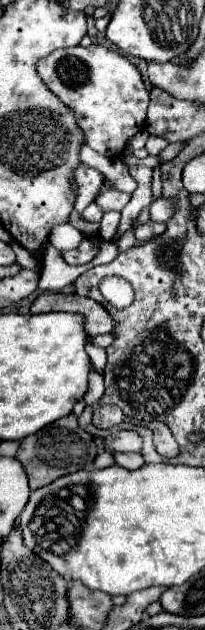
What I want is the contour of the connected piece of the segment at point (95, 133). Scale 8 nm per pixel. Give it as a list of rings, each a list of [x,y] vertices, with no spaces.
[[[101,45],[69,47],[51,53],[37,63],[39,77],[45,85],[75,113],[85,143],[99,155],[121,157],[127,141],[145,127],[149,91],[137,67],[123,55]]]

